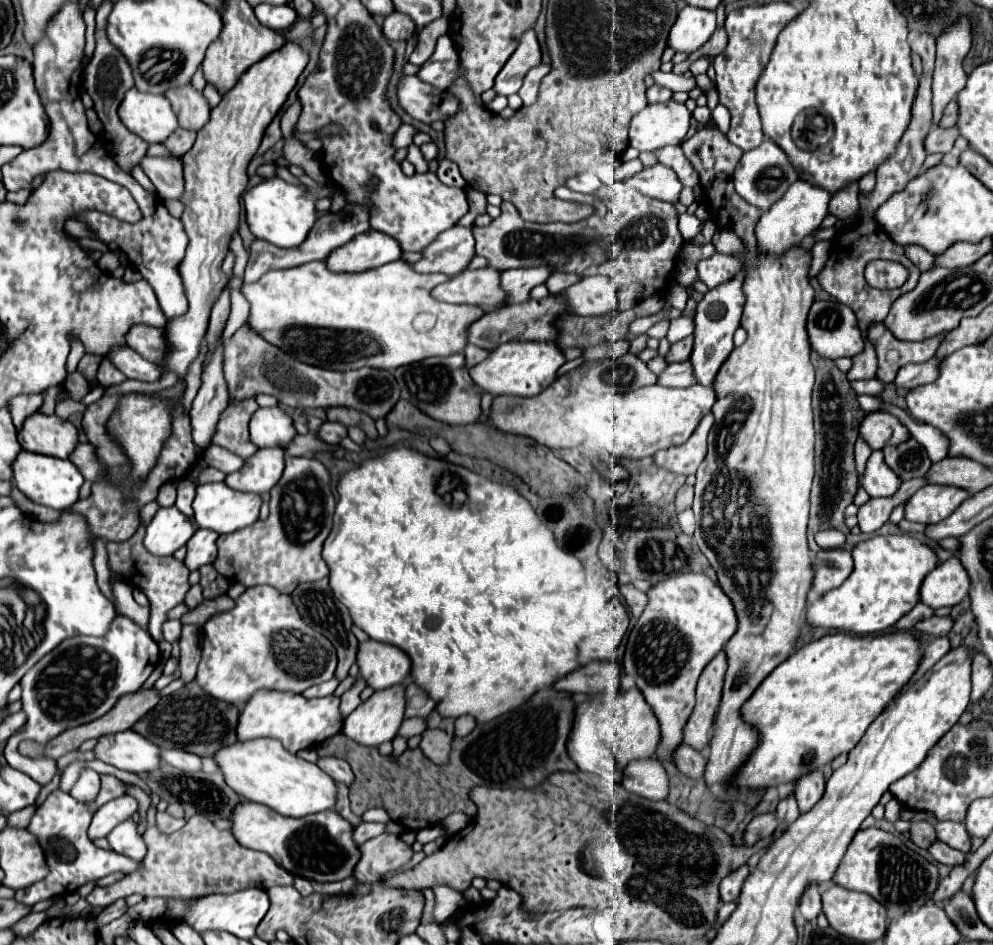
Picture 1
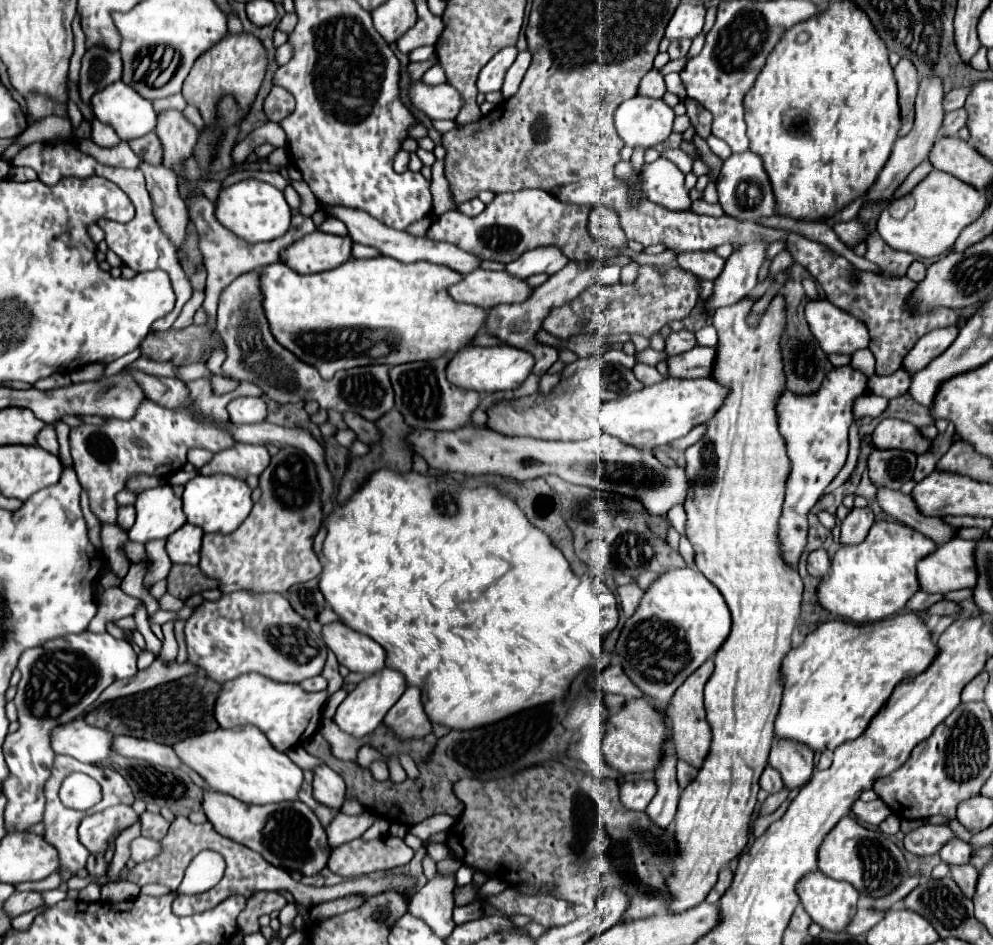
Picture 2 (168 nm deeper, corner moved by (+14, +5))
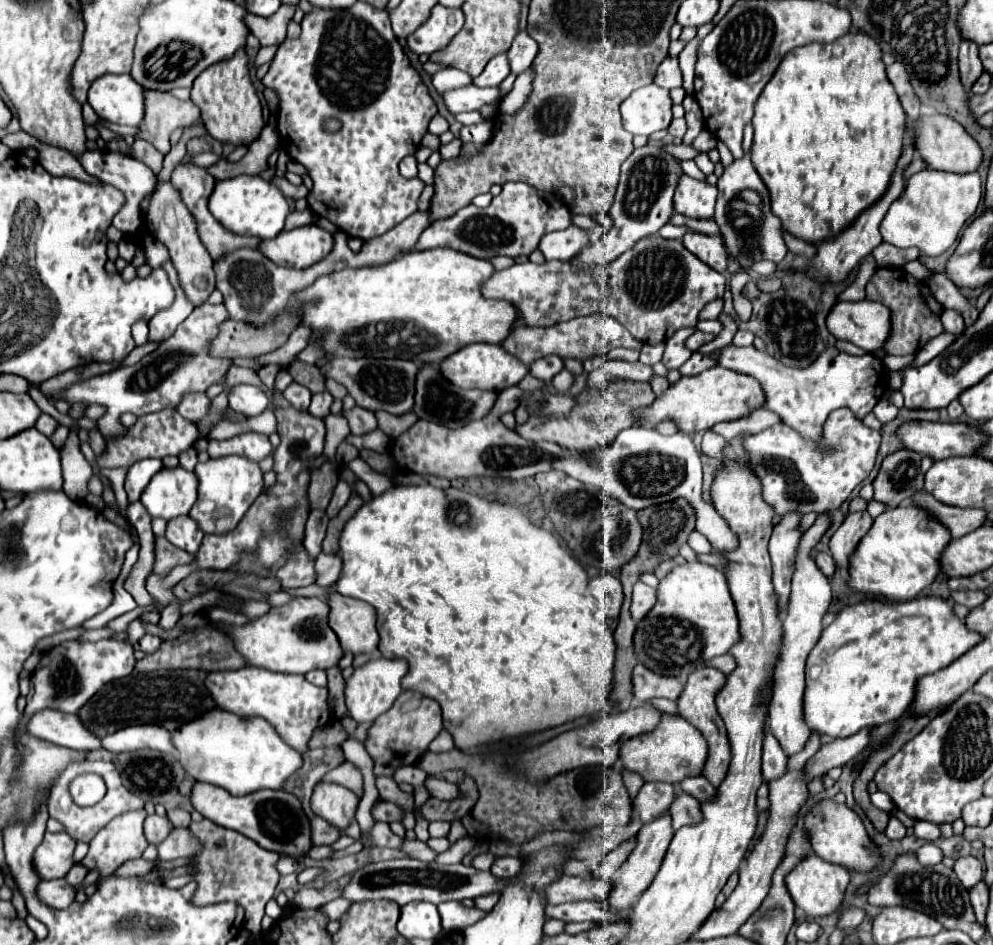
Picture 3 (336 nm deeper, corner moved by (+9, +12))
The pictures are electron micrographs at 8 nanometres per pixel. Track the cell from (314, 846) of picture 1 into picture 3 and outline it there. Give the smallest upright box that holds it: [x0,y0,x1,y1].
[190,783,312,859]

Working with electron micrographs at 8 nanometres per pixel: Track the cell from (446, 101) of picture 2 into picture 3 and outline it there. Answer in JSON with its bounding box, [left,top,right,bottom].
[444,85,504,115]

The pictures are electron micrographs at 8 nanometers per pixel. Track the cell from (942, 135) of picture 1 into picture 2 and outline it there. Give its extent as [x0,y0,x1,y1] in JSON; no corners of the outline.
[939,108,965,136]

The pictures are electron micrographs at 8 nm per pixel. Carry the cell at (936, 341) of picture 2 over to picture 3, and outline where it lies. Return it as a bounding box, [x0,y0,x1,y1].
[942,309,964,333]

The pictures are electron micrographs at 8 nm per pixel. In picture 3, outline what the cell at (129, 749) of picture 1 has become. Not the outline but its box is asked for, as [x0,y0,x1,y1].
[26,709,102,751]

